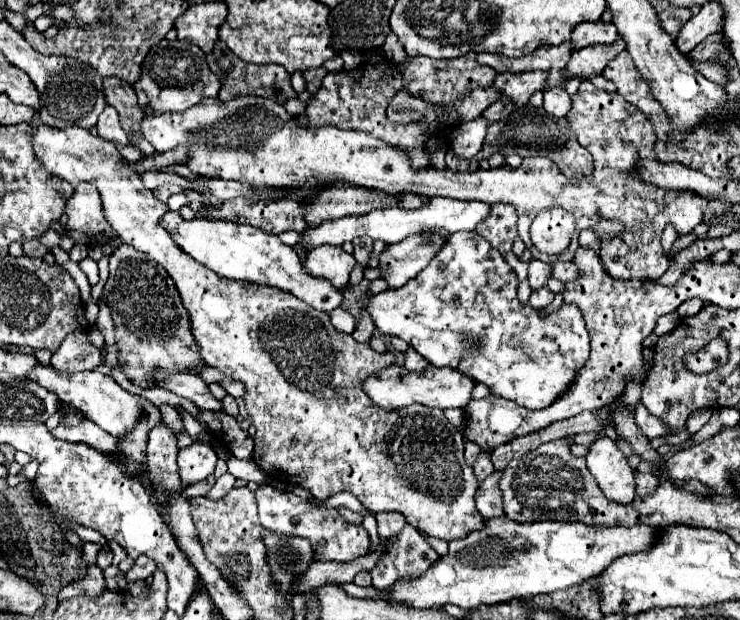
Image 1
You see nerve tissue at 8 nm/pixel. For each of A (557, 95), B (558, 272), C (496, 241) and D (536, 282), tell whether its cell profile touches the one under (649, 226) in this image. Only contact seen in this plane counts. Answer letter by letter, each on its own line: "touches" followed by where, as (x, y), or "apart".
A: touches (570, 107)
B: touches (562, 262)
C: touches (513, 208)
D: touches (541, 260)

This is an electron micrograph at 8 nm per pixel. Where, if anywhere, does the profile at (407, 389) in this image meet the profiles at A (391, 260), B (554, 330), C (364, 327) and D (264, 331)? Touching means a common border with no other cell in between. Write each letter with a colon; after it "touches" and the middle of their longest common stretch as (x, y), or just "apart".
A: apart
B: touches (456, 369)
C: apart
D: touches (386, 408)

